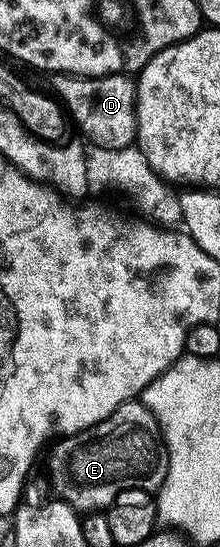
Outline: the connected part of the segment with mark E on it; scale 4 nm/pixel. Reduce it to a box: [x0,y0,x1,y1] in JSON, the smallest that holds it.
[49,399,169,514]

